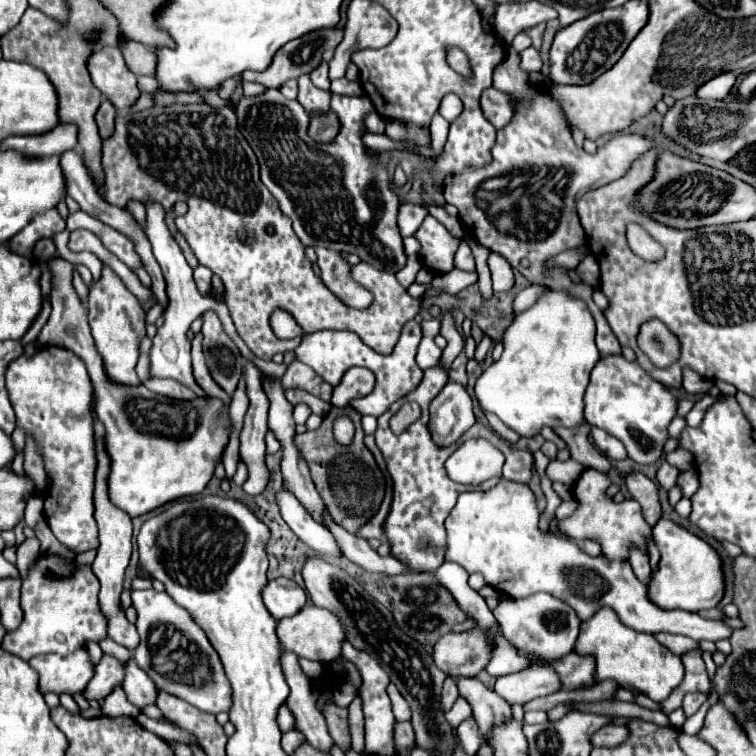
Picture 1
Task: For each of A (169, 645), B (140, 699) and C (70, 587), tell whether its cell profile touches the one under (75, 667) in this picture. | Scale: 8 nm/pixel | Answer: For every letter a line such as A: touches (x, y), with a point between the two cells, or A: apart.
A: apart
B: apart
C: touches (56, 653)

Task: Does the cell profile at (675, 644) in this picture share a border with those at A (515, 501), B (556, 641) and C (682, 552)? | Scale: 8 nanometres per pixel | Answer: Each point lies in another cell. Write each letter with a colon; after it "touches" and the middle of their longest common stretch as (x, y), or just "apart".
A: touches (678, 634)
B: apart
C: apart

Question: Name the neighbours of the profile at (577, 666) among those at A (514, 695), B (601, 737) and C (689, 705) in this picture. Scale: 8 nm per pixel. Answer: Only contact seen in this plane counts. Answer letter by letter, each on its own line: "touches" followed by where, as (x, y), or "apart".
A: touches (557, 673)
B: apart
C: apart

